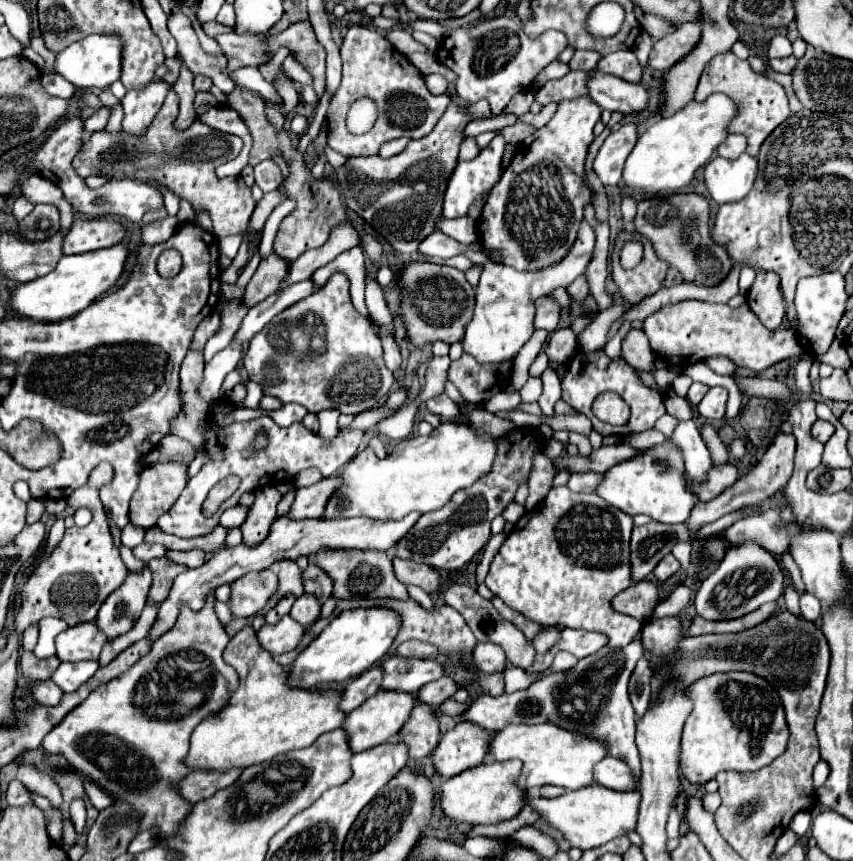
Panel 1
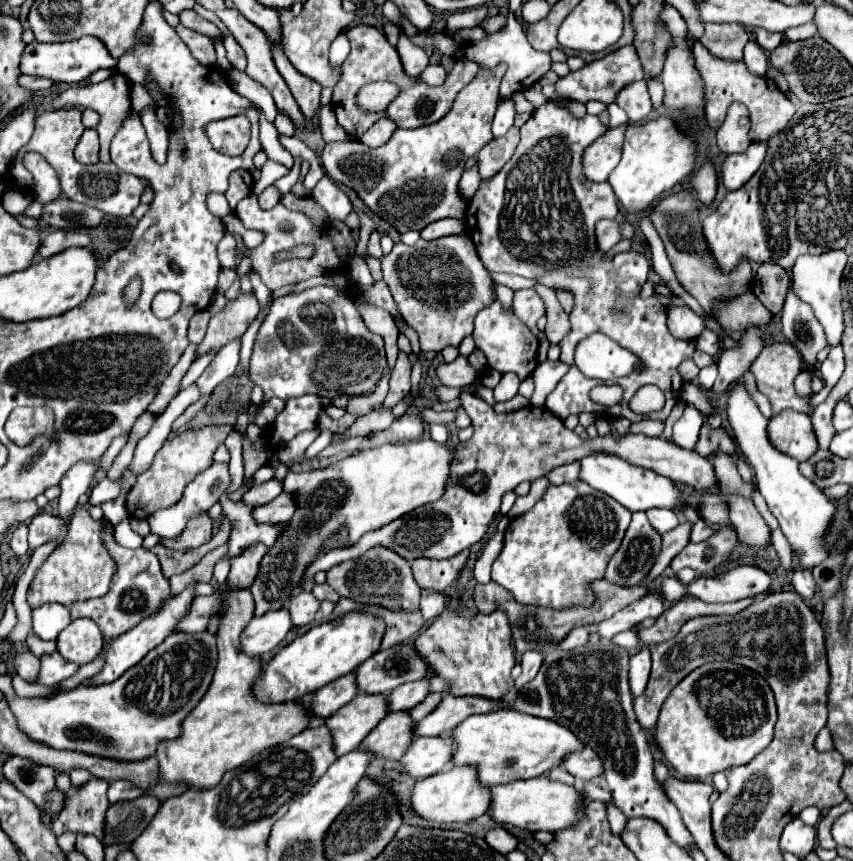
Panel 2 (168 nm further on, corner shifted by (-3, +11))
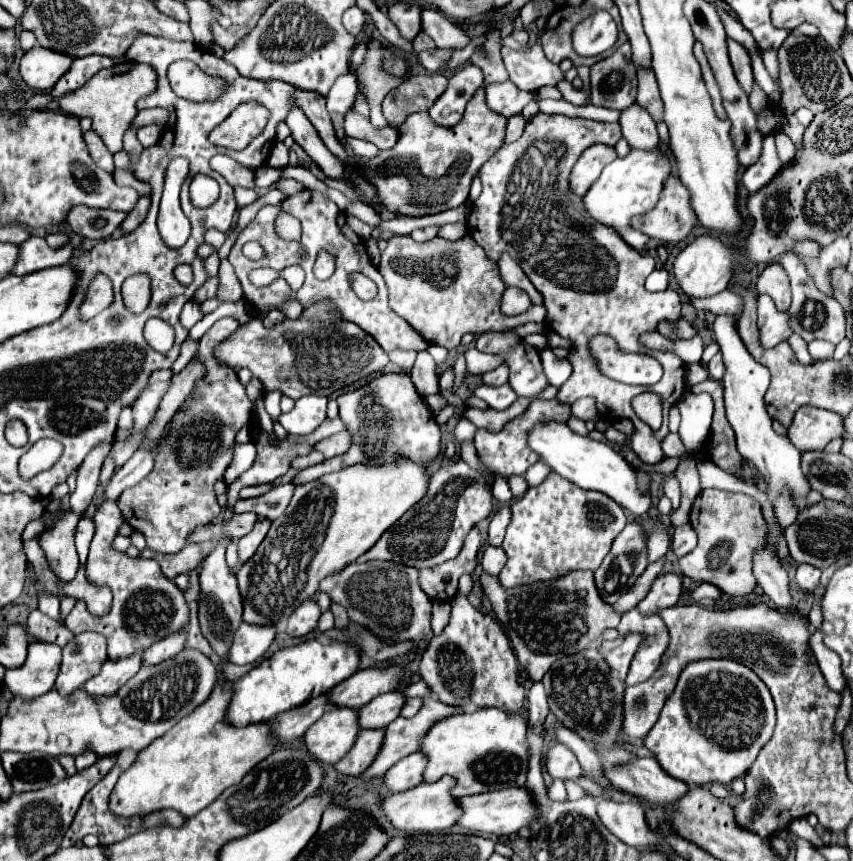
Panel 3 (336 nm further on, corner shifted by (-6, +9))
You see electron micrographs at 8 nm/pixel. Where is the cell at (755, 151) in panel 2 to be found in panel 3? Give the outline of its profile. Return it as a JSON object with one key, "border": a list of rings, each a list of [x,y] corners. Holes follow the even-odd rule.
{"border":[[[767,135],[763,141],[763,153],[761,153],[759,161],[755,165],[747,167],[741,179],[743,179],[745,189],[755,193],[761,187],[765,187],[767,183],[771,183],[771,179],[775,179],[779,175],[779,171],[783,171],[783,161],[777,157],[773,135]]]}

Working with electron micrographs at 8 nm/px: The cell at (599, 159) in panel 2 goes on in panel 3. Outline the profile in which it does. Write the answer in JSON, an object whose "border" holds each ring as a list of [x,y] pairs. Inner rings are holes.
{"border":[[[593,145],[587,151],[583,151],[583,155],[575,163],[571,177],[569,177],[571,193],[583,197],[587,189],[591,187],[591,183],[601,175],[603,167],[609,165],[615,157],[617,153],[607,145]]]}

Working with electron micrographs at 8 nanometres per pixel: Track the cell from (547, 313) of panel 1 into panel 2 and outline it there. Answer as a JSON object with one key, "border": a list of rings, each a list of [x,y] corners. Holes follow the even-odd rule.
{"border":[[[534,289],[516,291],[512,309],[538,335],[538,339],[544,339],[544,333],[536,329],[536,319],[540,319],[546,313],[546,309],[544,309],[544,301],[540,301],[540,295]]]}

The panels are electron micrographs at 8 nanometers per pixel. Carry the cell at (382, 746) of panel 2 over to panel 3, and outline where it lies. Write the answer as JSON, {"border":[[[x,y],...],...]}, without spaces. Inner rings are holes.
{"border":[[[365,729],[357,735],[349,753],[335,763],[335,771],[341,775],[361,775],[375,759],[375,753],[383,743],[383,729]]]}

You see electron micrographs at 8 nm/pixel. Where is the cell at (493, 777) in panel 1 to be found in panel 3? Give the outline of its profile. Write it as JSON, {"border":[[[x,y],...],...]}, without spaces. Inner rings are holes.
{"border":[[[443,777],[437,783],[421,783],[403,793],[387,795],[379,801],[379,805],[385,817],[391,821],[391,825],[397,829],[403,829],[407,833],[441,833],[443,829],[453,827],[461,815],[461,807],[457,805],[457,799],[449,791],[453,785],[455,779]]]}

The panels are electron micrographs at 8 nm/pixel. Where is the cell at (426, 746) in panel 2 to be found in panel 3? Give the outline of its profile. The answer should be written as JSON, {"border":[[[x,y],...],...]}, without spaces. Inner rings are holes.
{"border":[[[411,753],[399,763],[395,763],[383,777],[383,785],[389,793],[401,793],[417,787],[423,781],[423,769],[427,759],[423,753]]]}

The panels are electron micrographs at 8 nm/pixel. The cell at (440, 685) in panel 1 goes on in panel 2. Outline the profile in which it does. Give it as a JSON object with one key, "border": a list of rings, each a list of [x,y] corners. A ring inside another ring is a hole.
{"border":[[[424,677],[420,681],[414,683],[404,683],[400,687],[396,687],[390,695],[388,695],[388,711],[402,711],[402,709],[412,709],[416,707],[420,701],[424,701],[424,697],[430,693],[430,677]]]}

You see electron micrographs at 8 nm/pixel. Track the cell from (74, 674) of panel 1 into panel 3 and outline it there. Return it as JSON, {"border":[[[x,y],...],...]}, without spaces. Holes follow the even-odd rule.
{"border":[[[31,641],[27,659],[17,669],[5,671],[5,687],[21,699],[35,699],[53,689],[59,673],[61,647],[43,641]]]}

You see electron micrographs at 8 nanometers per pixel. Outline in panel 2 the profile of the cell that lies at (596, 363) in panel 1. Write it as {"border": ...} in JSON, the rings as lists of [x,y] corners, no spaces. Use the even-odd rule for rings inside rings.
{"border":[[[548,101],[548,103],[544,103],[542,107],[538,107],[536,111],[534,111],[534,115],[520,127],[520,143],[518,143],[518,147],[516,147],[516,151],[514,151],[514,155],[512,155],[512,159],[502,167],[502,171],[498,173],[498,175],[494,175],[490,181],[482,181],[480,183],[480,187],[478,187],[478,191],[476,191],[476,195],[470,199],[470,203],[468,203],[468,211],[466,211],[466,233],[470,235],[470,239],[474,241],[474,245],[476,245],[476,251],[478,251],[478,255],[480,255],[480,259],[482,259],[482,263],[484,263],[484,267],[488,269],[488,271],[496,271],[496,273],[514,273],[514,275],[522,275],[522,277],[530,277],[530,279],[536,279],[538,283],[542,283],[542,285],[546,285],[546,287],[550,287],[550,289],[566,289],[566,291],[570,291],[570,293],[574,293],[574,297],[576,297],[576,303],[574,303],[574,309],[572,309],[572,313],[570,313],[570,323],[572,323],[572,331],[568,333],[568,337],[564,337],[564,341],[560,341],[560,347],[562,347],[562,355],[560,355],[560,361],[564,361],[566,365],[570,365],[570,371],[562,377],[562,381],[556,385],[556,389],[548,395],[548,399],[546,399],[546,409],[552,413],[552,415],[556,415],[556,417],[560,417],[560,419],[564,420],[568,415],[576,415],[576,413],[582,413],[582,411],[598,411],[600,415],[604,415],[604,417],[626,417],[626,419],[630,419],[632,423],[636,423],[636,421],[642,421],[646,415],[638,415],[638,413],[634,413],[630,407],[628,407],[628,401],[632,399],[632,395],[642,387],[642,385],[658,385],[658,389],[666,395],[666,405],[660,409],[660,411],[654,411],[652,413],[652,419],[666,419],[668,415],[670,415],[670,409],[678,403],[678,399],[680,399],[680,391],[682,391],[682,377],[680,377],[680,373],[678,373],[678,365],[682,363],[682,361],[686,361],[686,359],[690,359],[692,355],[694,355],[694,341],[680,341],[680,339],[674,339],[670,333],[668,333],[668,329],[666,329],[666,307],[660,303],[660,299],[658,299],[658,295],[652,295],[652,297],[648,297],[648,299],[640,299],[640,289],[642,289],[642,285],[646,283],[646,279],[648,279],[648,273],[650,273],[650,261],[648,261],[648,257],[646,255],[642,255],[642,253],[638,253],[638,251],[626,251],[626,253],[618,253],[614,259],[602,259],[600,257],[600,253],[596,251],[596,239],[594,239],[594,223],[598,221],[598,219],[614,219],[616,215],[618,215],[618,205],[616,205],[616,197],[614,197],[614,193],[612,193],[612,187],[608,185],[608,183],[596,183],[596,181],[584,181],[584,171],[582,171],[582,155],[584,155],[584,149],[588,147],[588,145],[592,145],[602,133],[606,131],[606,127],[602,127],[602,123],[600,123],[600,119],[598,117],[594,117],[594,115],[584,115],[584,117],[574,117],[574,113],[566,107],[566,105],[562,105],[560,101]],[[592,333],[604,333],[604,335],[608,335],[608,337],[612,337],[618,345],[624,345],[624,349],[628,349],[630,353],[636,353],[636,357],[640,357],[640,361],[644,361],[644,369],[640,369],[640,373],[632,373],[632,377],[620,377],[620,381],[612,381],[612,383],[616,383],[616,385],[620,385],[622,389],[624,389],[624,399],[622,399],[622,403],[618,403],[618,405],[614,405],[614,407],[604,407],[604,405],[598,405],[598,403],[594,403],[592,399],[590,399],[590,389],[592,387],[596,387],[596,385],[602,385],[602,381],[596,381],[596,379],[590,379],[590,377],[584,377],[582,373],[580,373],[580,369],[576,369],[576,365],[572,365],[572,353],[576,351],[576,345],[584,339],[584,337],[590,337]]]}

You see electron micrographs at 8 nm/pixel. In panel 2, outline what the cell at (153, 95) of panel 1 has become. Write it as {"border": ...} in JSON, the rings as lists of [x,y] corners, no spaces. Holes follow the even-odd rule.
{"border":[[[146,107],[140,111],[142,125],[146,129],[150,147],[152,147],[152,157],[156,157],[158,165],[166,163],[166,151],[168,151],[168,129],[160,125],[156,119],[156,107]]]}

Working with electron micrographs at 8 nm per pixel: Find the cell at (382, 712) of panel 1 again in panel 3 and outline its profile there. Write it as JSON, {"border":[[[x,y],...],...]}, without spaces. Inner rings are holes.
{"border":[[[329,707],[327,715],[323,715],[323,719],[317,719],[305,731],[303,741],[307,751],[311,751],[315,759],[321,759],[321,763],[335,765],[355,743],[357,733],[359,725],[355,709]]]}

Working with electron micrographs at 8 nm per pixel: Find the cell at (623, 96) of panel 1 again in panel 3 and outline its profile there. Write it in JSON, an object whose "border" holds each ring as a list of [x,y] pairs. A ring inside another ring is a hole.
{"border":[[[637,103],[621,113],[619,125],[621,125],[623,137],[631,149],[643,149],[643,151],[661,149],[655,121]]]}

